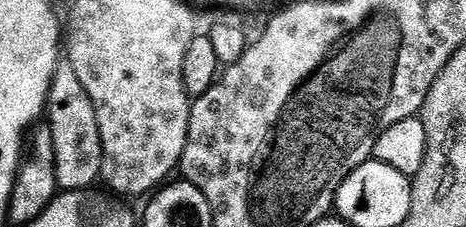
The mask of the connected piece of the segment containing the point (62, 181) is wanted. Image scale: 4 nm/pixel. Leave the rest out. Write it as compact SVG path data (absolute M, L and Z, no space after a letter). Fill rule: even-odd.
M67 64L57 66L51 84L47 122L49 118L48 137L53 143L55 164L57 165L57 185L62 191L88 191L102 177L105 169L105 148L99 134L99 120L95 116L95 104L87 96L87 88L79 84L75 68Z

